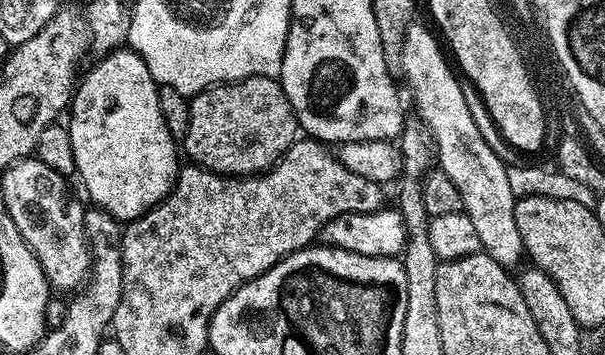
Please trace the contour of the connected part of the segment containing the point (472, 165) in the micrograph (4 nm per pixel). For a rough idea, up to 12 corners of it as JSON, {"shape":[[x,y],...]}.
{"shape":[[406,24],[402,75],[482,251],[524,252],[507,164],[435,32]]}

